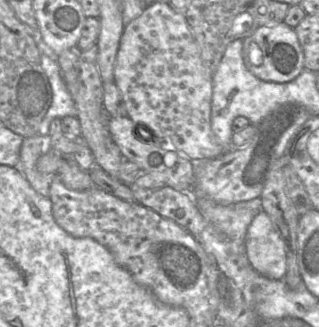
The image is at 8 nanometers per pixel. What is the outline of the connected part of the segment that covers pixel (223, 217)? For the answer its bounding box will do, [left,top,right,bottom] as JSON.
[197,197,262,247]

